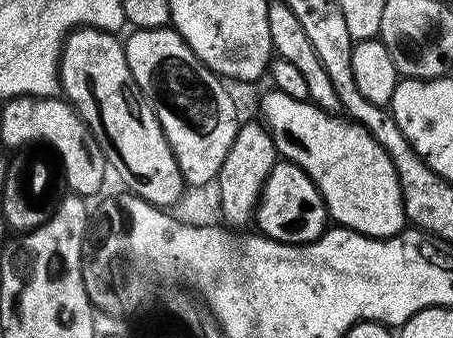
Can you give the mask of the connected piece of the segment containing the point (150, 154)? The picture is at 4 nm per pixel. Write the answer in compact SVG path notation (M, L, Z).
M88 27L74 29L65 38L65 43L61 46L59 76L64 100L76 109L81 120L85 122L96 148L98 145L99 148L105 149L104 160L117 168L118 175L125 180L124 188L128 192L158 207L176 206L187 188L185 176L181 174L179 163L167 143L167 135L163 135L151 103L142 97L141 88L131 75L131 67L127 67L124 44L117 40L114 34Z

